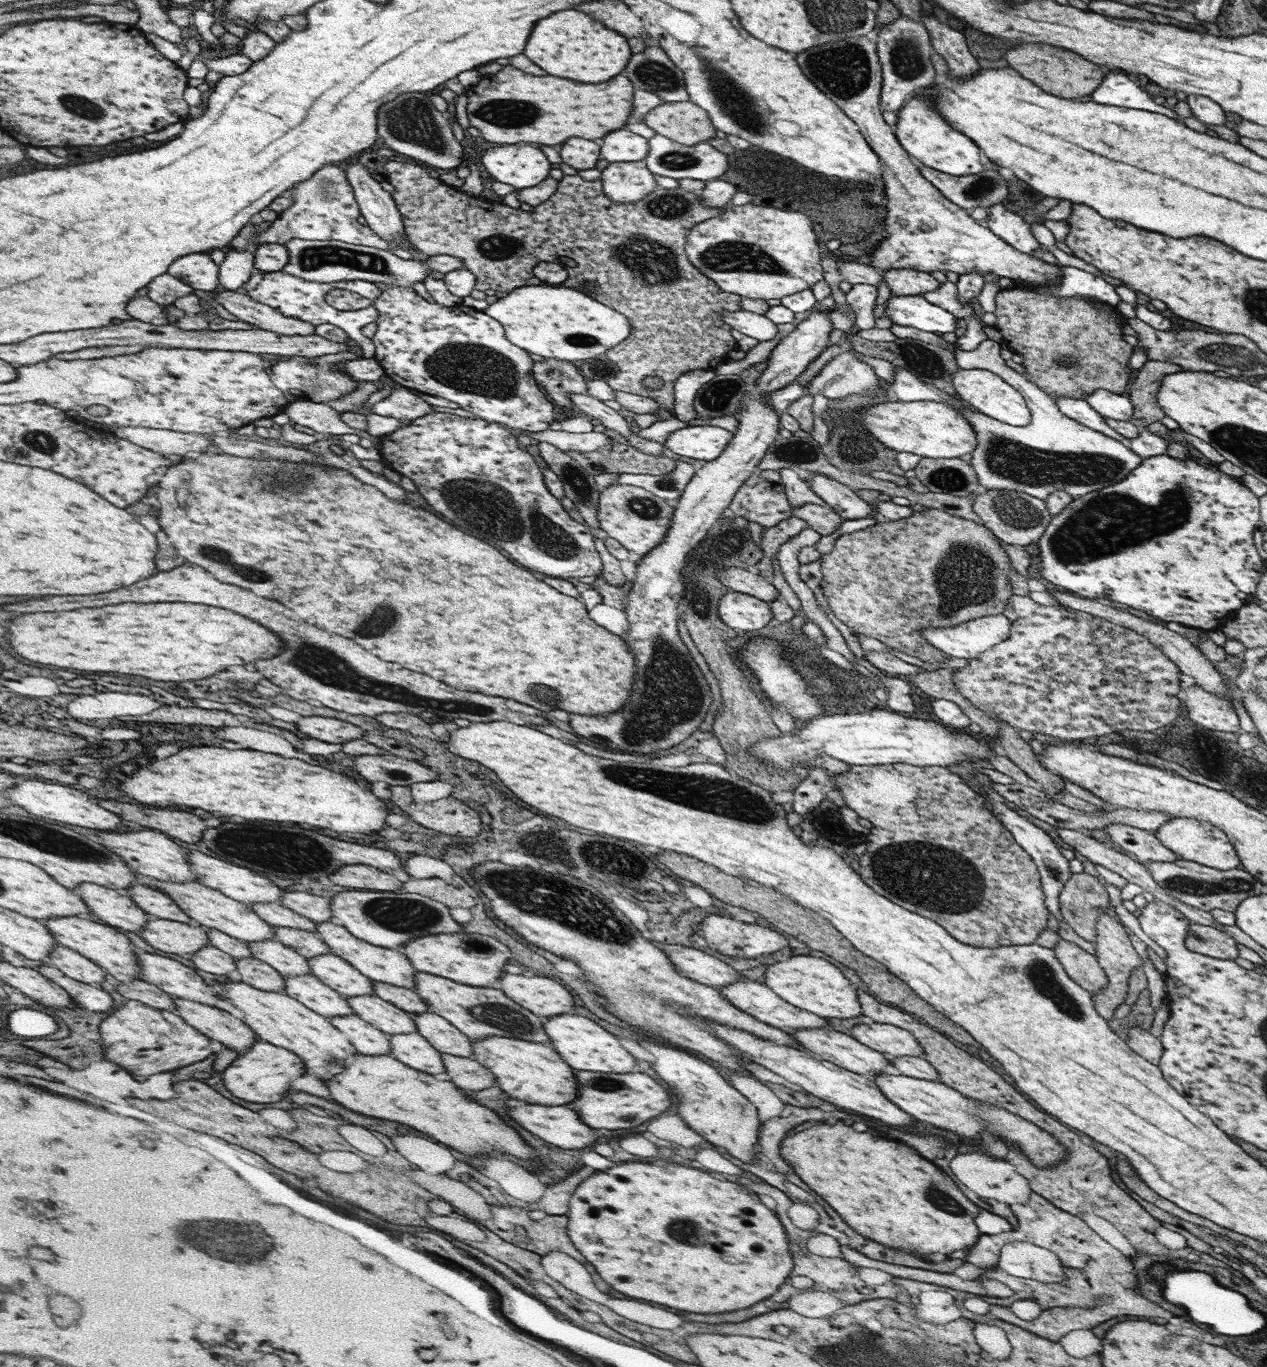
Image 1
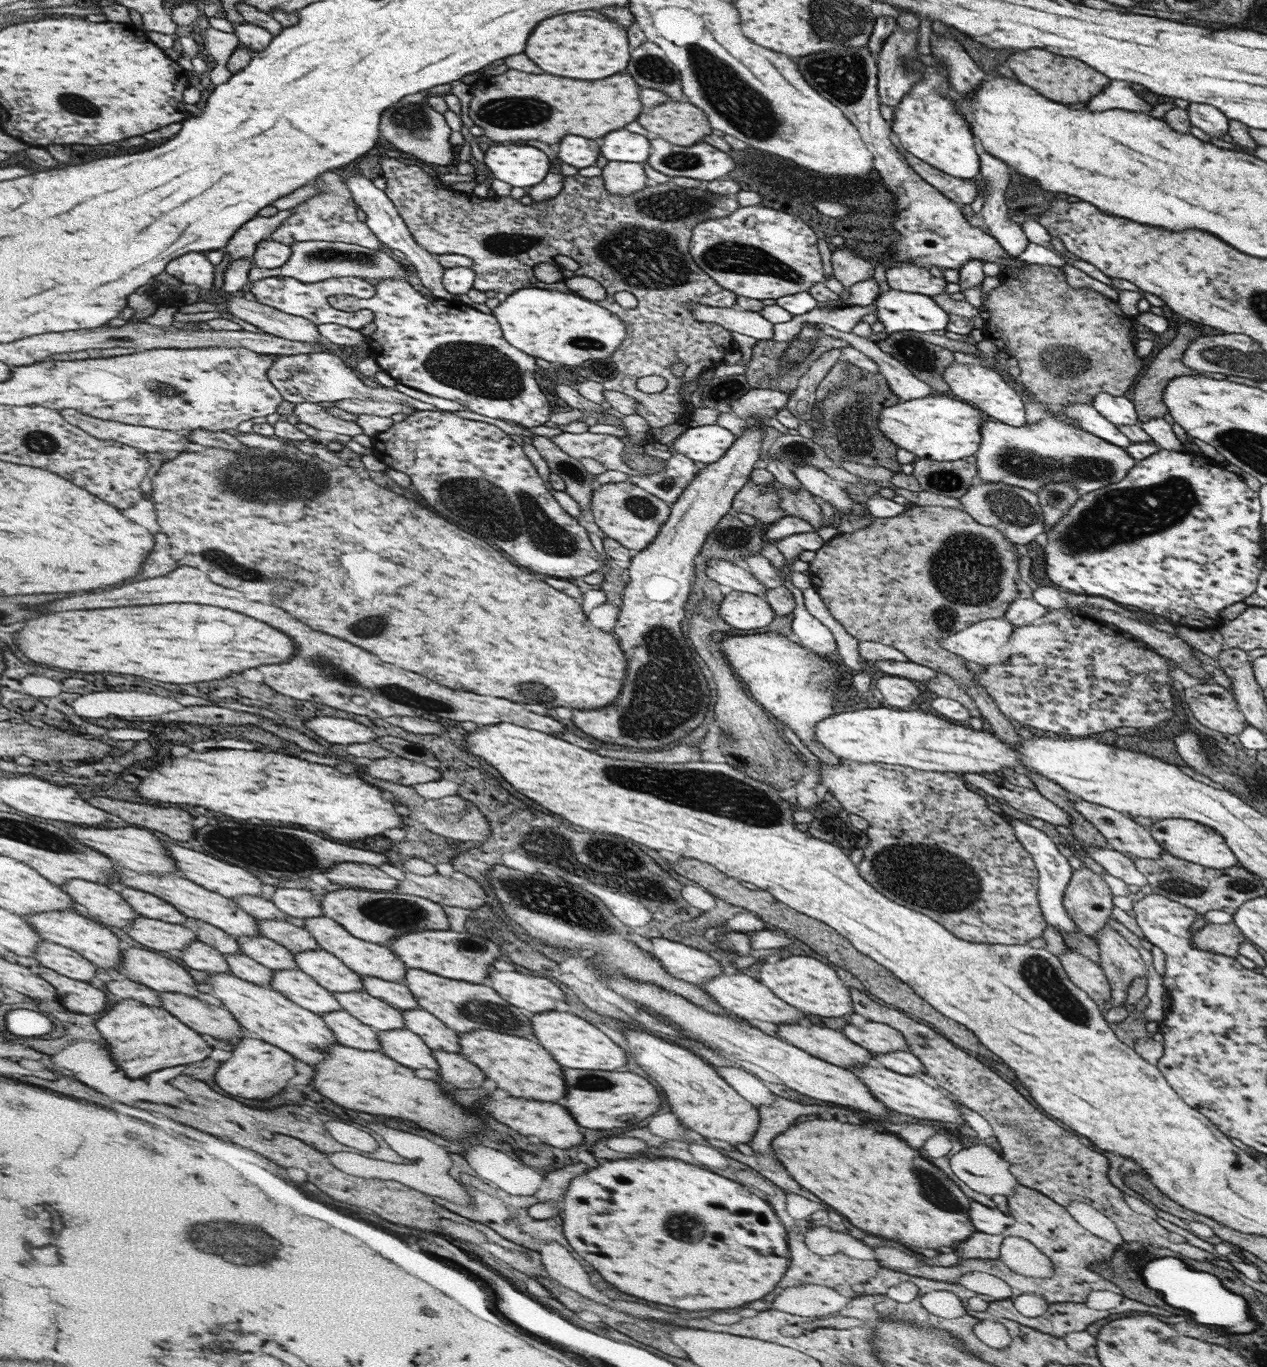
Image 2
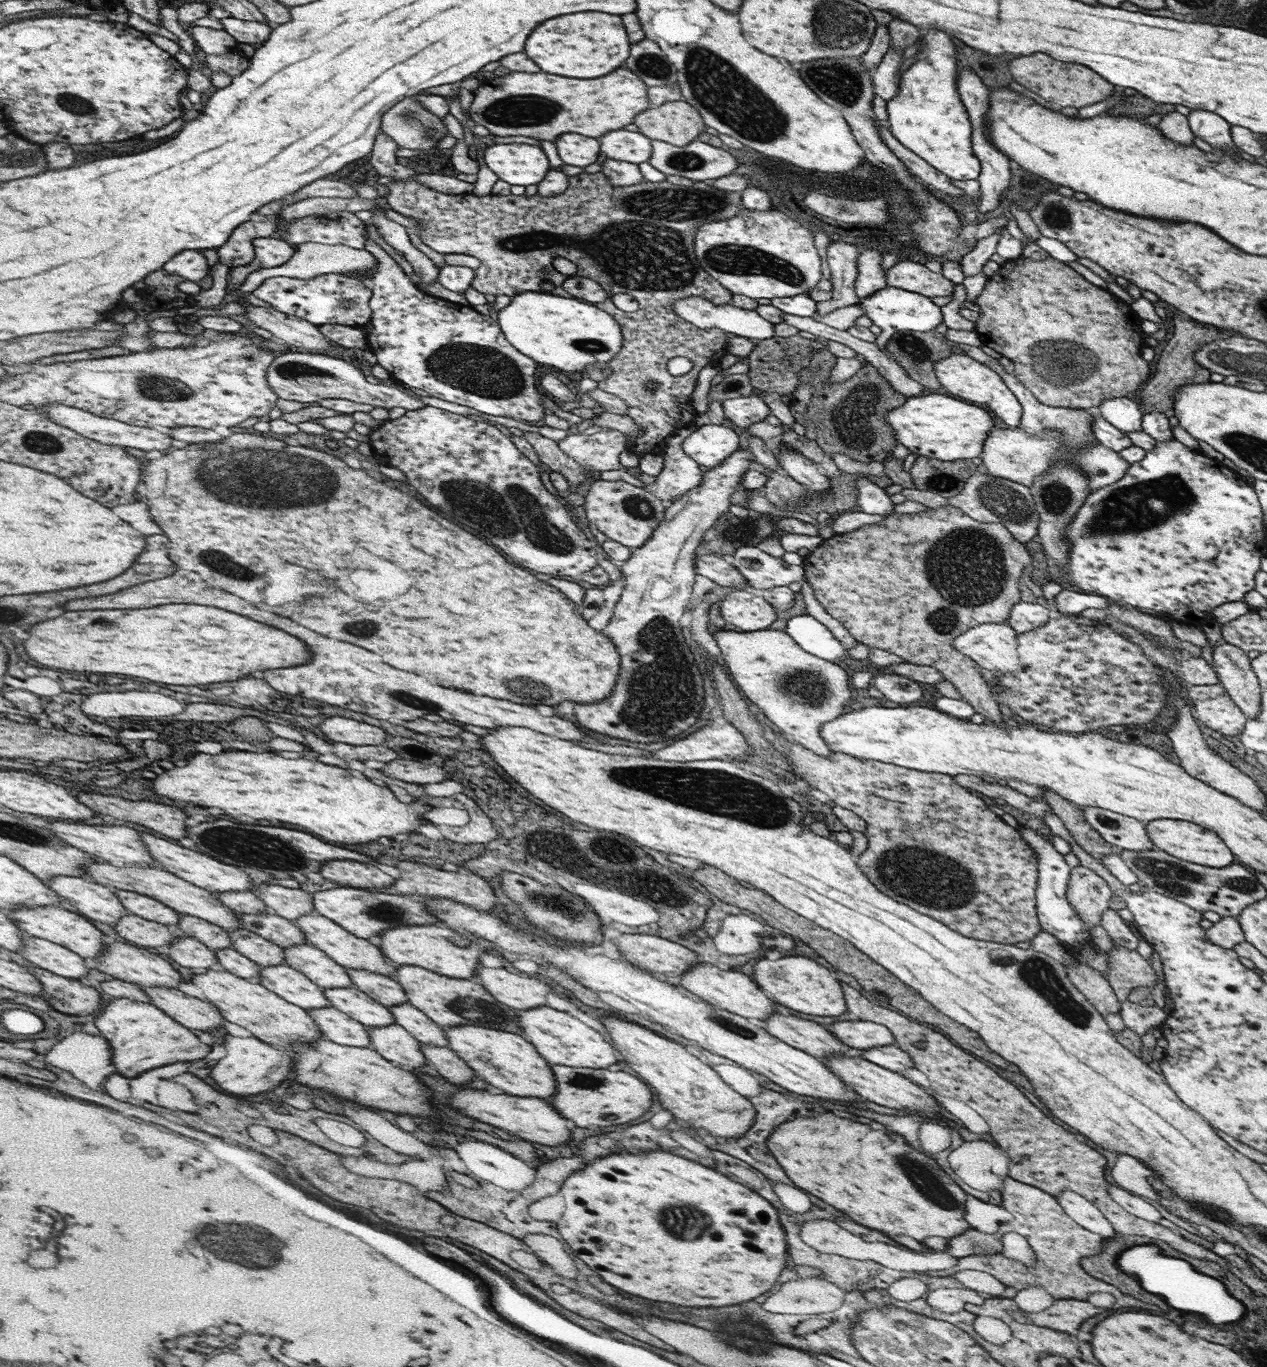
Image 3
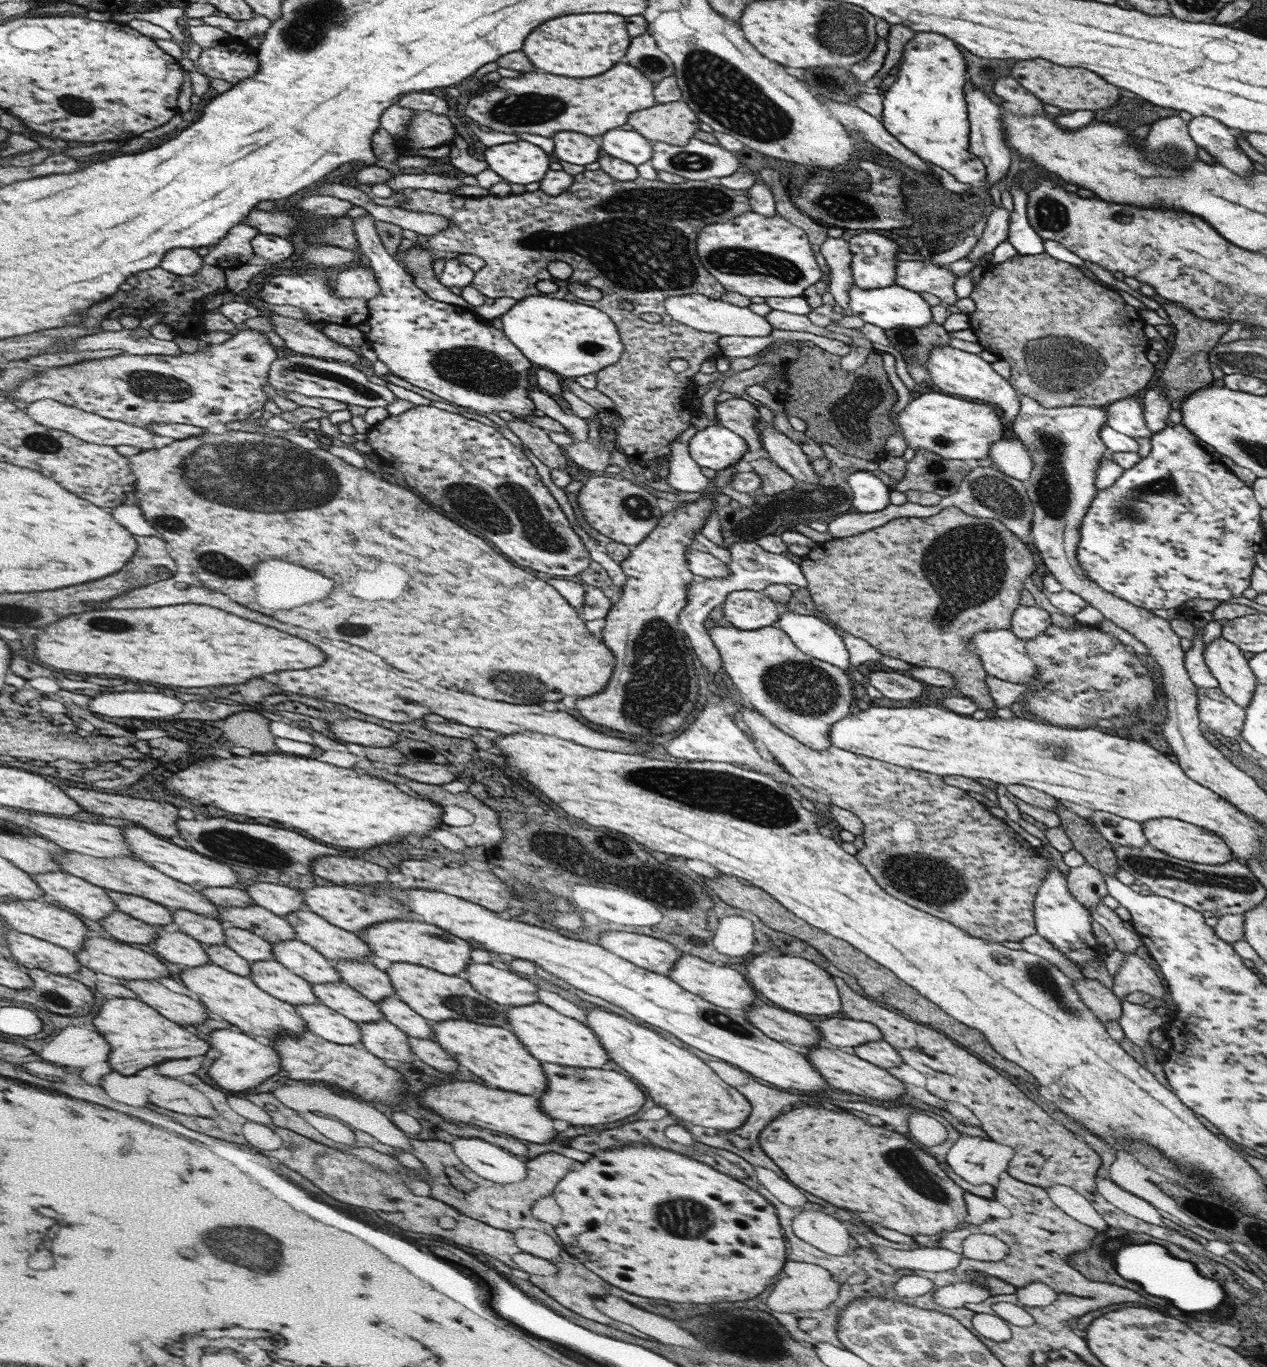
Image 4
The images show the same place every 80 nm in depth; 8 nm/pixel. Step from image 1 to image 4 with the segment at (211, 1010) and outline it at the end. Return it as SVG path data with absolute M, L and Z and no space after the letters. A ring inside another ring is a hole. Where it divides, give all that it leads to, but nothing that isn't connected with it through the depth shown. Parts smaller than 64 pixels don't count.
M126 980L121 983L139 994L139 998L160 1014L182 1026L195 1025L213 1018L199 1001L187 995L170 991L158 980Z

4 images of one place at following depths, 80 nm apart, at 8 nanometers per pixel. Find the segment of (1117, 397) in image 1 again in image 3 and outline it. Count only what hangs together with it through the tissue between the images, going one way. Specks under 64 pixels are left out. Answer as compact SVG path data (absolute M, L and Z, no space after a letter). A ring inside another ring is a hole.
M1128 397L1103 399L1095 410L1106 422L1123 433L1143 431L1143 413L1139 409L1139 404Z

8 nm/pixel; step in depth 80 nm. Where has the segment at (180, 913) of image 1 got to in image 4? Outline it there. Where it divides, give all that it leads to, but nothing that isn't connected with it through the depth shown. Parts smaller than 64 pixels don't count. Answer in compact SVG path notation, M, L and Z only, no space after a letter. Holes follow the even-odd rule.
M116 891L111 892L111 897L116 901L120 911L127 912L146 924L161 927L174 922L174 915L171 913L171 909L162 906L160 903L152 902L152 899Z

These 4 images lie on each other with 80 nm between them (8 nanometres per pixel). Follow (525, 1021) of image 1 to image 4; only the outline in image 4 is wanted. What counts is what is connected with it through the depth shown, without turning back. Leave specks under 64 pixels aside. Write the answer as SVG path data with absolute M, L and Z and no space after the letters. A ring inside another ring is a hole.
M409 962L392 963L385 973L390 977L396 996L430 1022L464 1019L483 1025L501 1026L509 1030L508 1007L480 994L462 976L442 974L439 971Z

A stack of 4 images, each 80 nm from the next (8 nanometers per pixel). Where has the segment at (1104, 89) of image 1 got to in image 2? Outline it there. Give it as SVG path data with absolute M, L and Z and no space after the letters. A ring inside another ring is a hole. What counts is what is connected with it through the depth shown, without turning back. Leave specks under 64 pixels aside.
M1111 80L1105 90L1089 100L1086 108L1098 110L1098 112L1110 110L1111 108L1121 108L1131 112L1150 113L1154 107L1138 97L1131 83L1122 80Z

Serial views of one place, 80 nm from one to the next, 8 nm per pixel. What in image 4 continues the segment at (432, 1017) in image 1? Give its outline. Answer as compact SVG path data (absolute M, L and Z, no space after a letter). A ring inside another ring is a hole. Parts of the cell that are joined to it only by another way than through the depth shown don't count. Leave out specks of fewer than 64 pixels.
M391 996L377 1003L378 1008L383 1011L383 1018L395 1024L407 1036L417 1039L433 1040L431 1022L418 1014L408 1004L402 1002L397 996Z

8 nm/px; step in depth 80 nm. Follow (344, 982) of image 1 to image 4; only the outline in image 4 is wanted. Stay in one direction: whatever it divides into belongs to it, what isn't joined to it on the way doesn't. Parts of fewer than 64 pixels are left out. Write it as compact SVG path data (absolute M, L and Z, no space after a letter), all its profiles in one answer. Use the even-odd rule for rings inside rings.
M284 940L271 944L274 949L273 959L283 963L290 971L310 983L331 983L342 981L335 964L316 948L299 940Z

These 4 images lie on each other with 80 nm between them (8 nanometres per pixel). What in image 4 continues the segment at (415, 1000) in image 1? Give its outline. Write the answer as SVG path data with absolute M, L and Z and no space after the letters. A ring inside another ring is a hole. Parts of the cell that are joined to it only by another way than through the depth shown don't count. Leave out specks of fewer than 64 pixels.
M338 959L334 964L341 980L366 995L371 1002L377 1004L379 1000L396 996L388 974L378 970L370 959Z

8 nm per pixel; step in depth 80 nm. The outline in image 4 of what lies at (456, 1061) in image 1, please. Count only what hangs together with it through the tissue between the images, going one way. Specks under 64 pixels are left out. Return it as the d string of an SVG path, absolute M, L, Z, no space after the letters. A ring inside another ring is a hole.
M407 1036L407 1043L416 1058L422 1060L442 1072L456 1072L460 1066L454 1059L434 1040L417 1039Z

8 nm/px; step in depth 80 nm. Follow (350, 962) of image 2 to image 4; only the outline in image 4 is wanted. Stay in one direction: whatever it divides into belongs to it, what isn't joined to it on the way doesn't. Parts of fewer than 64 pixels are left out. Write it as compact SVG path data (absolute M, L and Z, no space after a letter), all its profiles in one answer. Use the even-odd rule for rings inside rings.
M298 909L284 917L293 926L296 939L316 948L332 962L338 959L363 961L372 953L372 948L356 933L328 922L315 911Z

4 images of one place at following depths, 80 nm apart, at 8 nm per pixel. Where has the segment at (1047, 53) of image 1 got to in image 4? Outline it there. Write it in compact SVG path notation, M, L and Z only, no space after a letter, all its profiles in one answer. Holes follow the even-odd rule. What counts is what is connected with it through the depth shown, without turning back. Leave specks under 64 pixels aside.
M1042 58L1038 60L1022 60L1016 62L1012 68L1012 78L1015 78L1024 88L1032 94L1036 94L1042 102L1058 106L1052 110L1075 111L1098 111L1101 108L1112 108L1121 97L1117 86L1112 86L1106 80L1102 80L1098 74L1092 74L1090 70L1080 70L1080 68L1064 68L1050 64Z

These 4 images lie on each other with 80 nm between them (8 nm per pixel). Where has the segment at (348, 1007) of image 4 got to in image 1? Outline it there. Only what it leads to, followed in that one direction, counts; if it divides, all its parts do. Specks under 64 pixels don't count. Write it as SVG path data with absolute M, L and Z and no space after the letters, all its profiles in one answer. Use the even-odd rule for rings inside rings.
M360 995L348 997L351 1006L364 1022L372 1023L386 1034L416 1033L418 1025L414 1013L409 1013L386 999L376 995Z

